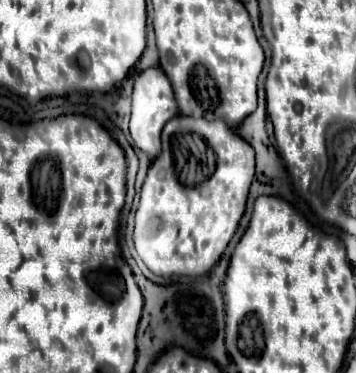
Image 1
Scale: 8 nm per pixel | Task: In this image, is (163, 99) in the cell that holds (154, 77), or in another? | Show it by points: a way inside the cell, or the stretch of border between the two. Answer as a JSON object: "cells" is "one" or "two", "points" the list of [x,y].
{"cells":"one","points":[[155,101],[163,101]]}

